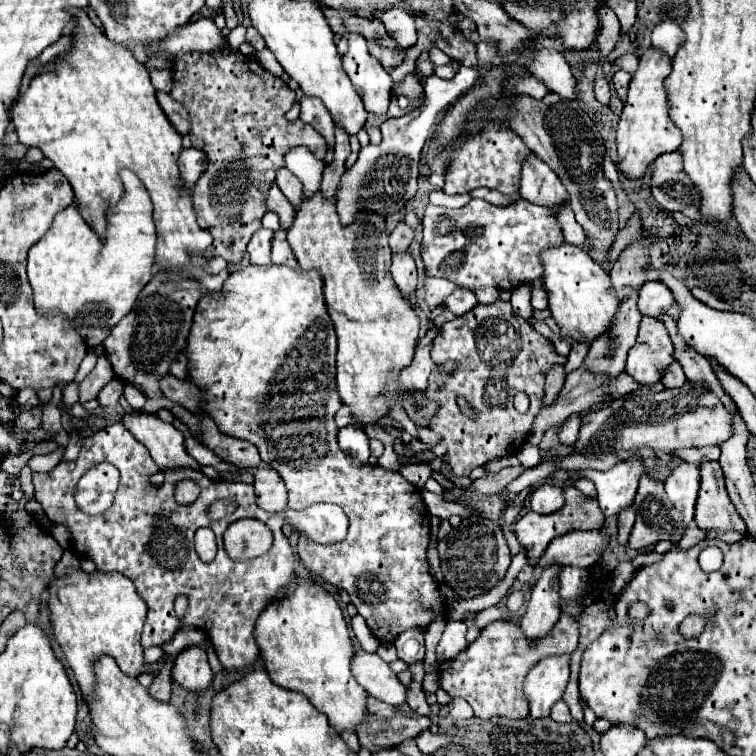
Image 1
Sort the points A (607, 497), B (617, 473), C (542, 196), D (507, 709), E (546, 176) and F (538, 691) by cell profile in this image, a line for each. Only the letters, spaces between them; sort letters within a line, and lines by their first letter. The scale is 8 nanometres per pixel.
A B
C E
D
F

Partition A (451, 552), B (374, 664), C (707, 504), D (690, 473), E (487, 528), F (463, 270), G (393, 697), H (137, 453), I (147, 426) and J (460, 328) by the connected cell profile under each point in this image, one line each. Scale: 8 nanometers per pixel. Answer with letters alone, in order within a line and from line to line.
A E
B G
C
D
F
H
I
J

